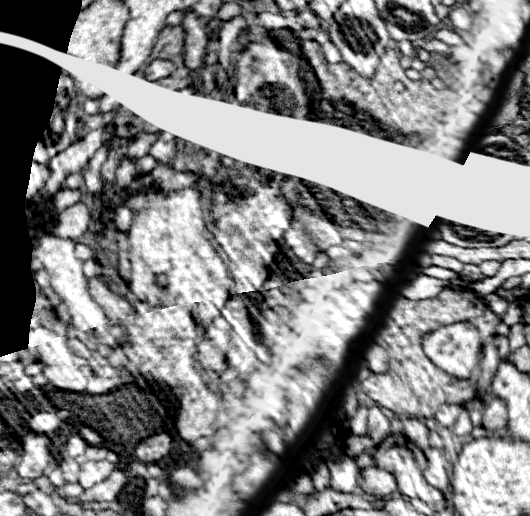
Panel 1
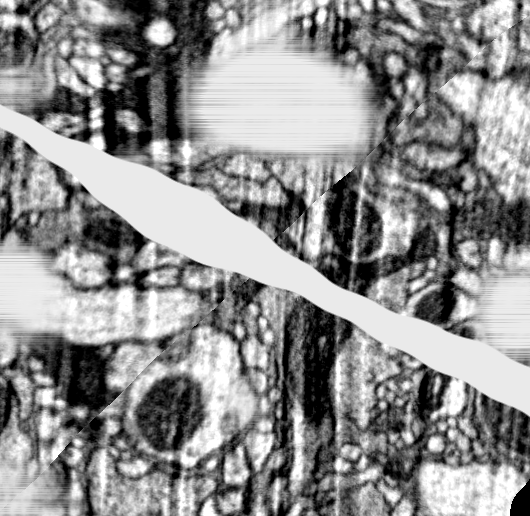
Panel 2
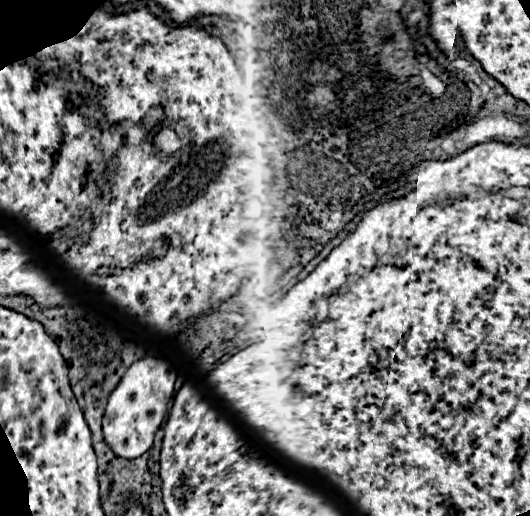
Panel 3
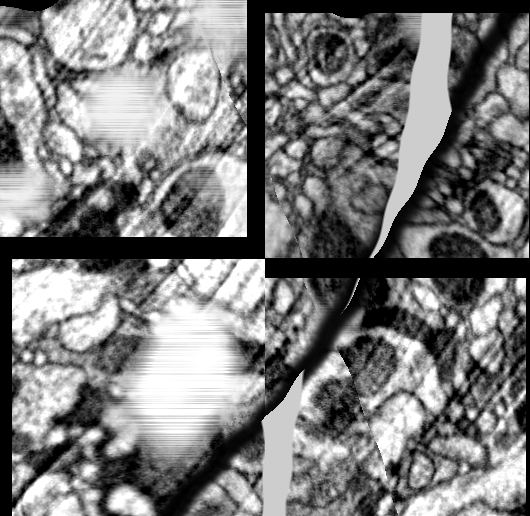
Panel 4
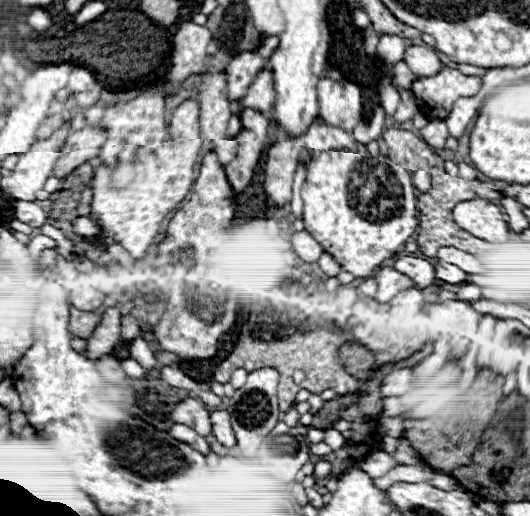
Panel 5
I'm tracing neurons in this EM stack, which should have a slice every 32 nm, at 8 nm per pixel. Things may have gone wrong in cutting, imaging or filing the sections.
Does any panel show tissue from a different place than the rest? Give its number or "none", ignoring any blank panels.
3

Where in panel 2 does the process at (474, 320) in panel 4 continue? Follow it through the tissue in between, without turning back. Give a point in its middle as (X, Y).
(466, 278)

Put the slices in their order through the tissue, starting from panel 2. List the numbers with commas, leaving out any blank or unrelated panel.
2, 1, 5, 4

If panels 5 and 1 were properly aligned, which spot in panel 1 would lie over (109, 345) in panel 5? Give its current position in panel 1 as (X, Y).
(200, 26)

